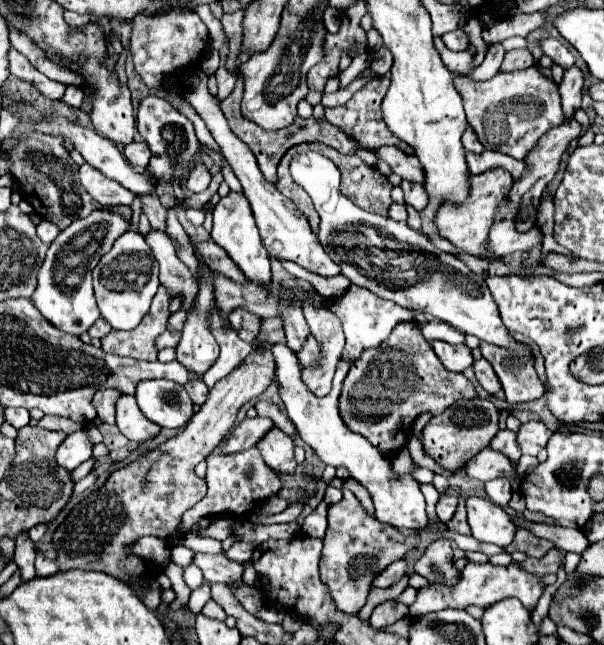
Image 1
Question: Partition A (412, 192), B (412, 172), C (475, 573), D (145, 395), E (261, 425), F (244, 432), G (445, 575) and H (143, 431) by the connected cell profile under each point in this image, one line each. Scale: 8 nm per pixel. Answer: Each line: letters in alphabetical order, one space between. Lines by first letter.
A
B
C
D
E F
G
H

